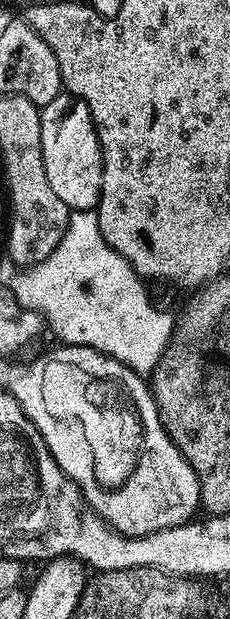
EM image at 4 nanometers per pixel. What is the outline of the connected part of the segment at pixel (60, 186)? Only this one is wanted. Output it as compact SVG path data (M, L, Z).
M63 91L53 103L42 106L41 155L45 163L45 176L57 199L67 205L68 210L95 209L101 195L103 182L103 148L95 130L89 107L81 99Z

